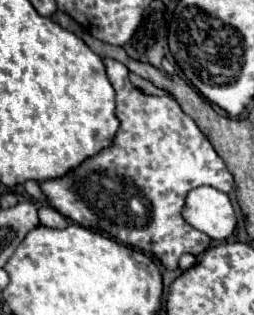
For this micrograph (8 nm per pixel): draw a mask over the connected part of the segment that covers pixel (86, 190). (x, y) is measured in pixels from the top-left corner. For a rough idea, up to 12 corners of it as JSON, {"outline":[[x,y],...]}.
{"outline":[[103,58],[119,130],[39,182],[71,222],[177,270],[189,190],[233,176],[171,96]]}

